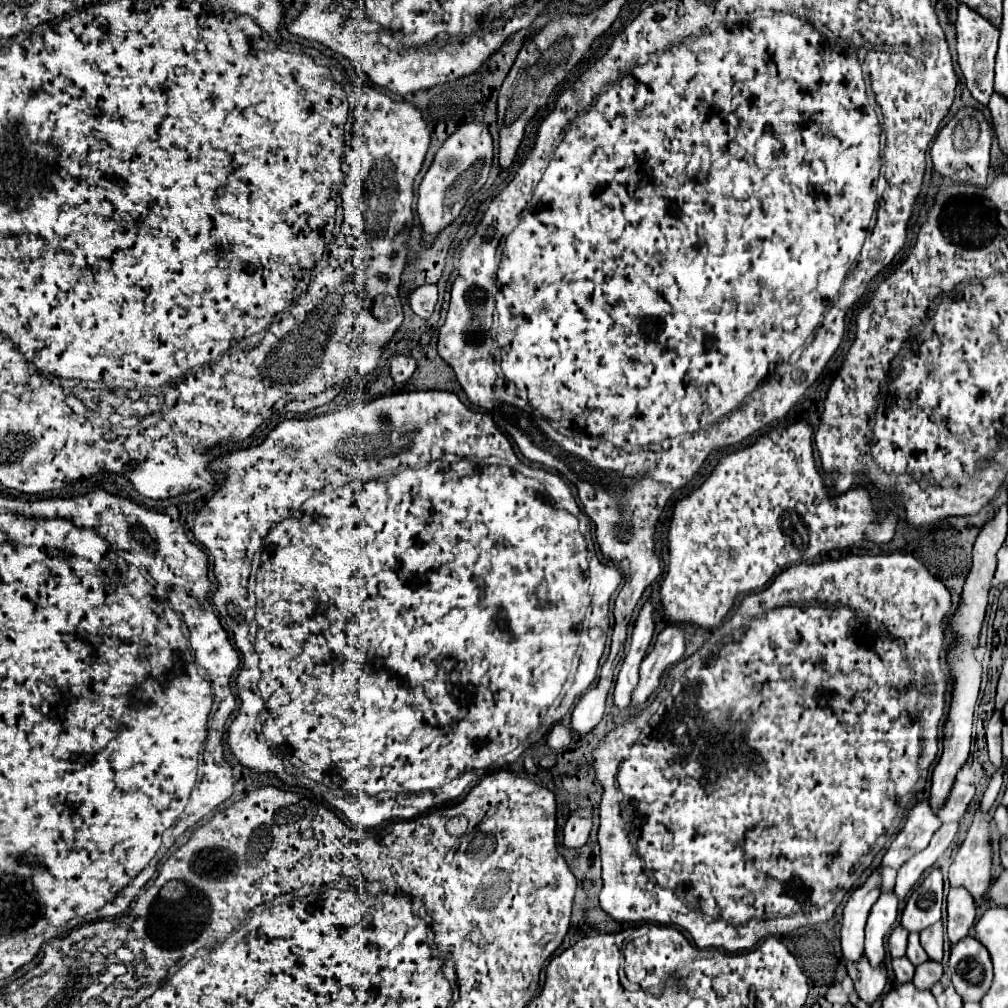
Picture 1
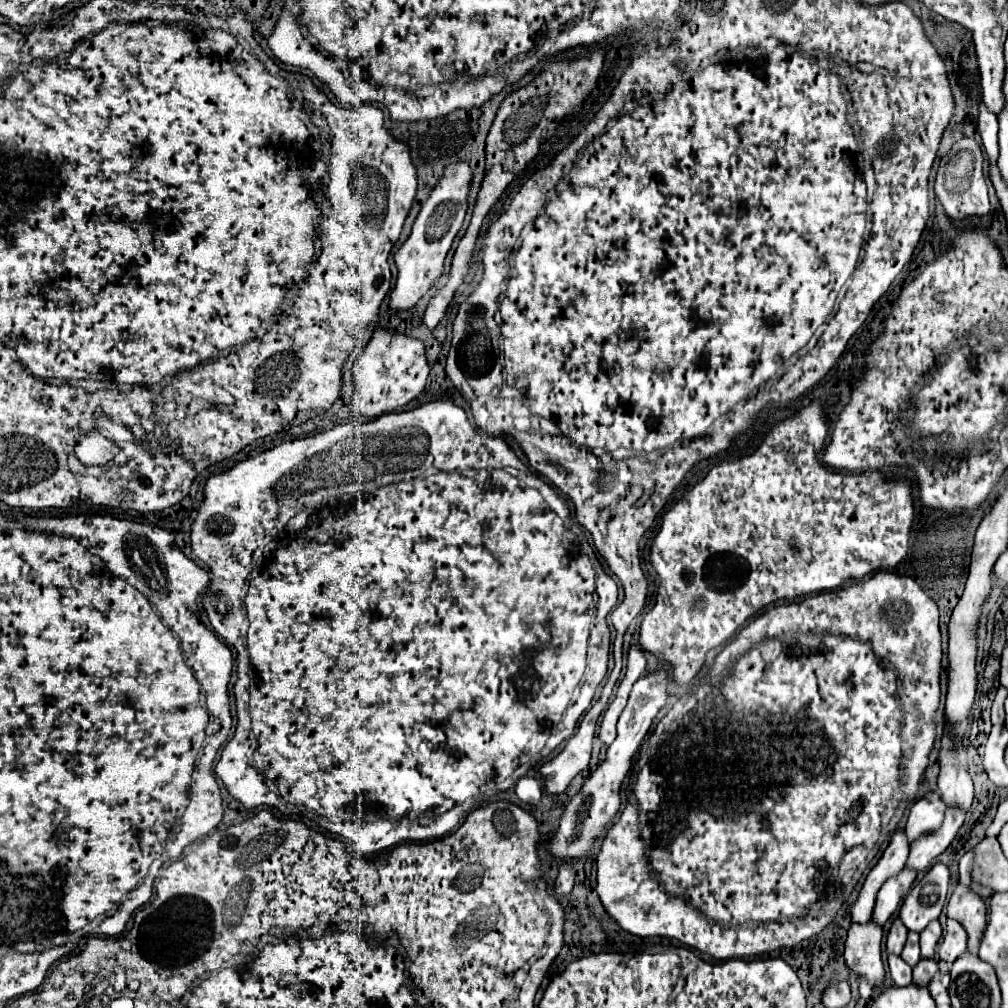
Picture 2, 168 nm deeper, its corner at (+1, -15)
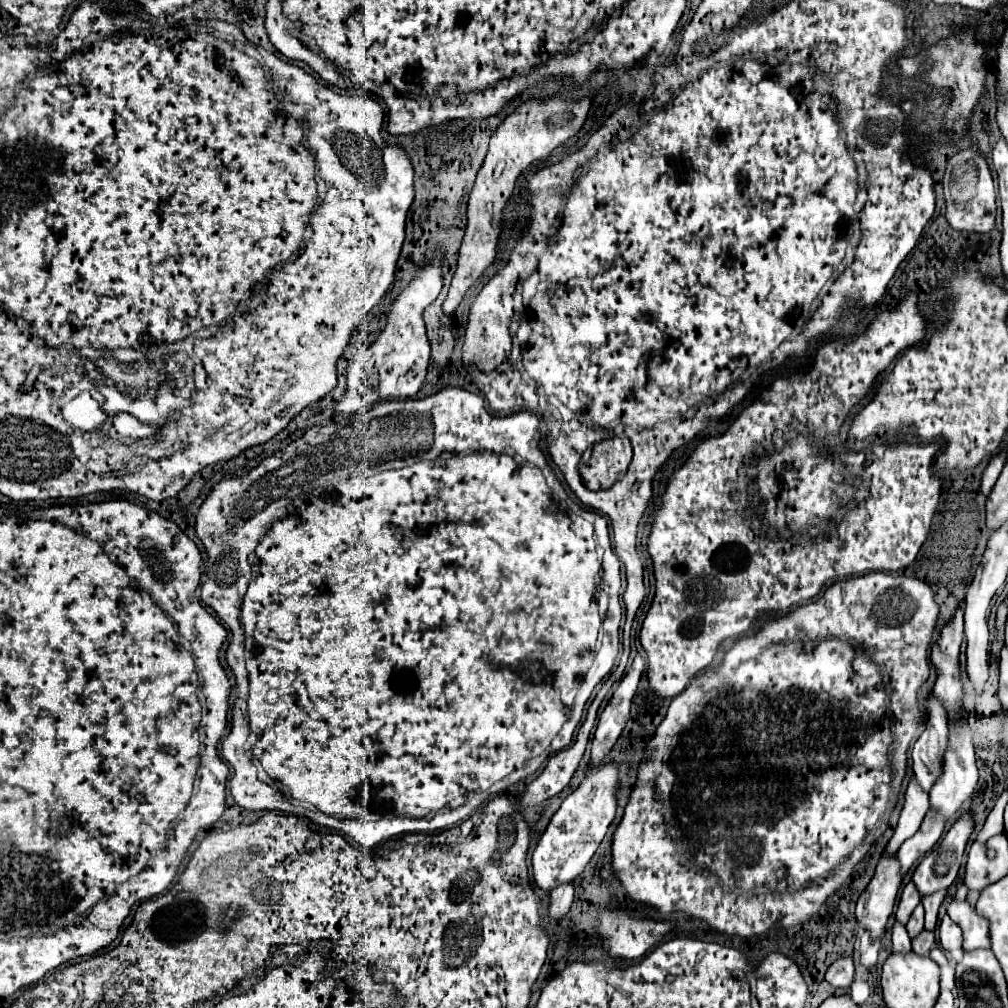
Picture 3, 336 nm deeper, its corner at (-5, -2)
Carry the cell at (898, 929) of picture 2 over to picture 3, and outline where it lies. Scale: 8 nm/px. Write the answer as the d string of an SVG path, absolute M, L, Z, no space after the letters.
M909 881L909 883L903 887L903 893L901 893L899 909L897 909L897 913L895 913L897 921L907 923L907 919L911 917L913 909L915 909L919 903L921 903L921 895L919 895L919 891L917 891L915 883L913 883L913 881Z

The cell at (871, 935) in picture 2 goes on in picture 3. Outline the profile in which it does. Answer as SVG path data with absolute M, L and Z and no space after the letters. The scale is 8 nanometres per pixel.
M883 853L871 883L857 901L857 921L871 931L873 941L879 941L885 933L885 923L893 913L901 881L903 875L897 855Z

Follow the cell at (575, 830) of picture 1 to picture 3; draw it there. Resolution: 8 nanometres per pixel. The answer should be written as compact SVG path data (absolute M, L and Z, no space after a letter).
M563 883L557 889L551 891L551 903L549 903L549 919L559 921L569 913L569 907L573 903L573 883Z

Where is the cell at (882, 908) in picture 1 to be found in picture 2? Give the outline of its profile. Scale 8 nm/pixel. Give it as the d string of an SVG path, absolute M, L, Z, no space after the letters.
M903 870L895 878L887 880L887 884L879 890L875 912L873 912L873 922L879 926L885 926L885 922L899 910L903 898L909 894L911 884L915 882L917 874Z

